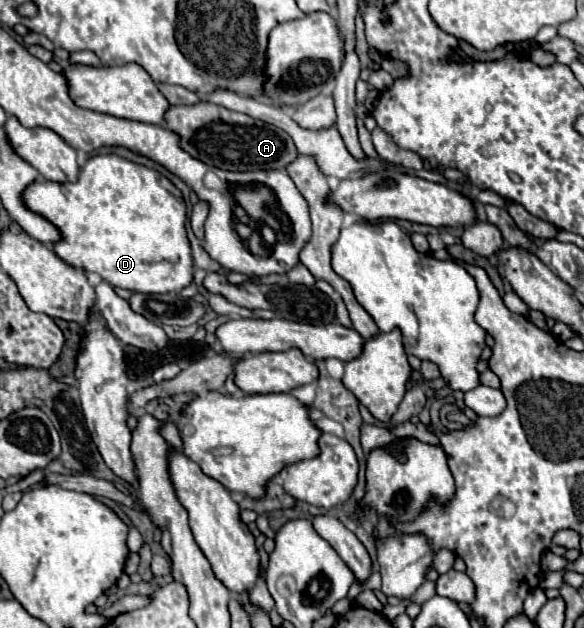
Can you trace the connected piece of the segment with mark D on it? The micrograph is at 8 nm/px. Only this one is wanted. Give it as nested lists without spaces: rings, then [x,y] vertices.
[[[96,154],[88,158],[76,182],[60,184],[38,178],[22,192],[22,200],[28,210],[40,214],[58,228],[60,240],[52,242],[52,248],[74,268],[96,272],[112,286],[144,294],[180,292],[192,282],[192,256],[184,228],[186,204],[180,190],[152,168],[134,164],[116,154]]]

